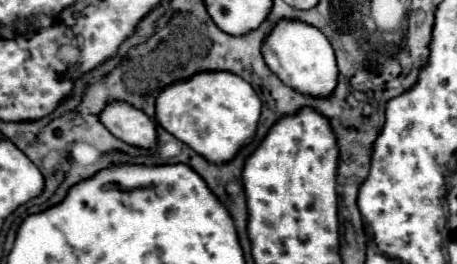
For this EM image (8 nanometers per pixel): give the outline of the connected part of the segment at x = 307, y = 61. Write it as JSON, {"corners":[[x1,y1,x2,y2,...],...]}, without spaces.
{"corners":[[278,21,266,35,266,41,262,45,262,57,272,73,276,73,288,87,300,93,326,97,336,87,338,67,334,49,326,35,320,29,314,29,312,25,306,25,306,21]]}

